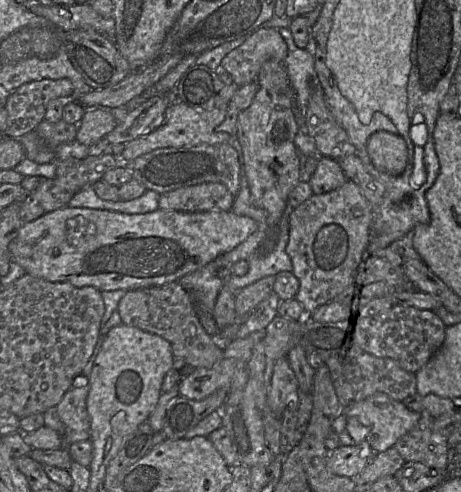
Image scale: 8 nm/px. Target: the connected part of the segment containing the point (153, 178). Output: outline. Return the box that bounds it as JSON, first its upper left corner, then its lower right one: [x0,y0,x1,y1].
[118,143,240,196]

